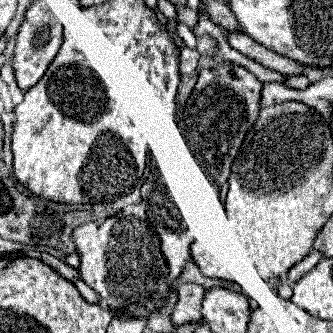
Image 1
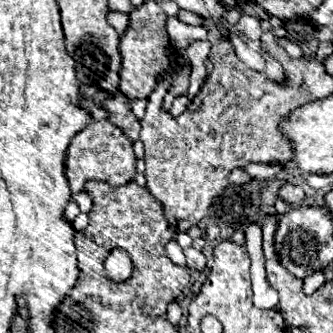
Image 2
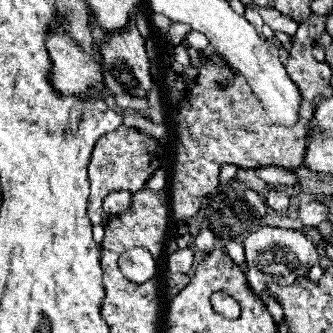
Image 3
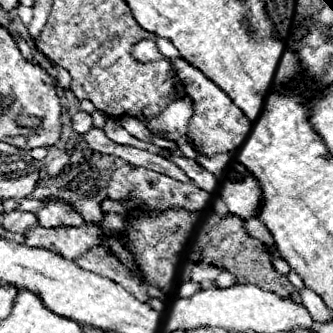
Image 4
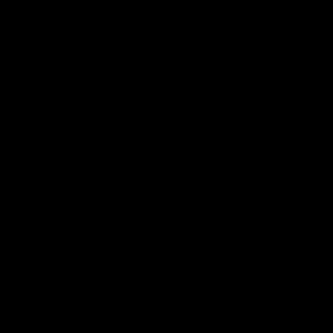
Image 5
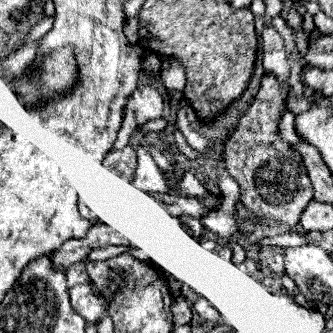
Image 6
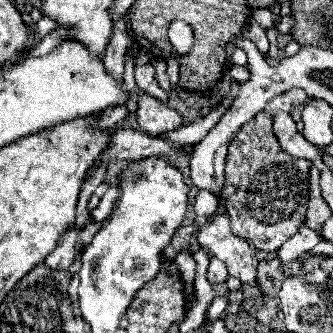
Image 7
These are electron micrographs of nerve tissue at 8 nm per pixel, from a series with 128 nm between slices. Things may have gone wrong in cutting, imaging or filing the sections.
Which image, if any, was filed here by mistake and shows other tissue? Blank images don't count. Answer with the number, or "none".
1

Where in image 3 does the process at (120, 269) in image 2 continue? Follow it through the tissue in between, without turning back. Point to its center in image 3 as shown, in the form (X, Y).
(139, 267)

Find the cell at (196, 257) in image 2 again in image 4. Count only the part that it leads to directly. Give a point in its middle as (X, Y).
(81, 123)

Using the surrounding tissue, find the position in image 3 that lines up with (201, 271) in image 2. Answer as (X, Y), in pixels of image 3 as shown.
(177, 272)

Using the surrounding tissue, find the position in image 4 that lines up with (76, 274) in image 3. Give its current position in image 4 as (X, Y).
(178, 16)

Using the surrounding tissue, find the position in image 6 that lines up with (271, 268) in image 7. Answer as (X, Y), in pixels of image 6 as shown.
(285, 251)

